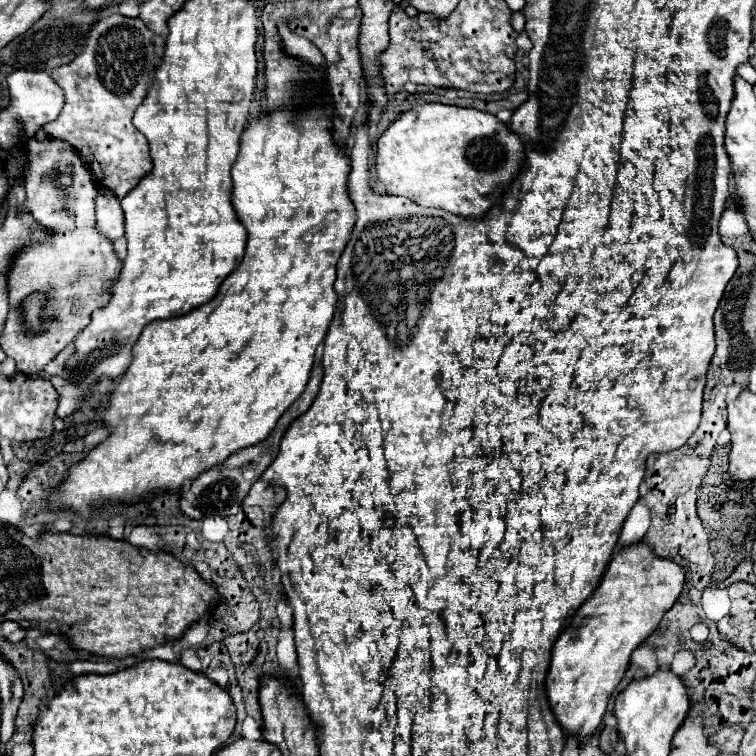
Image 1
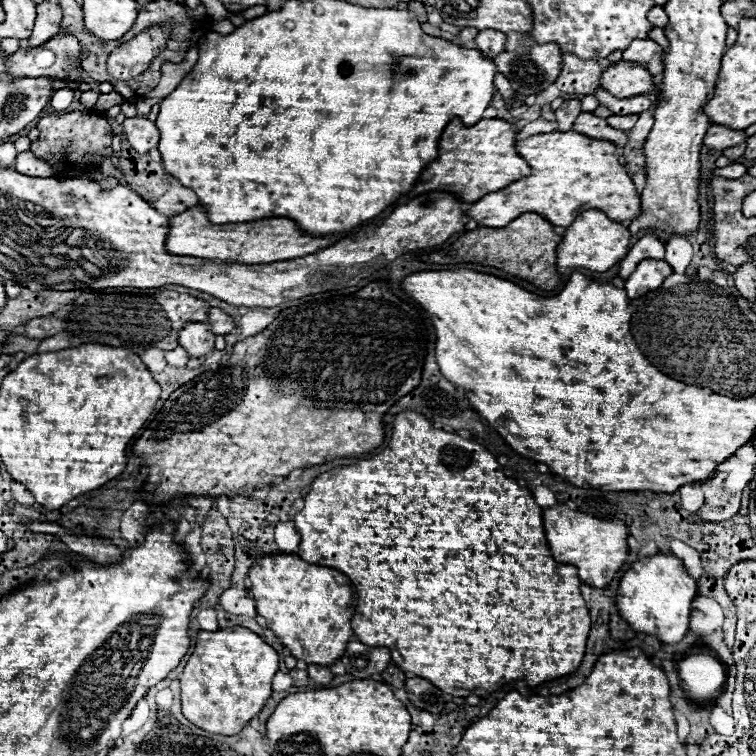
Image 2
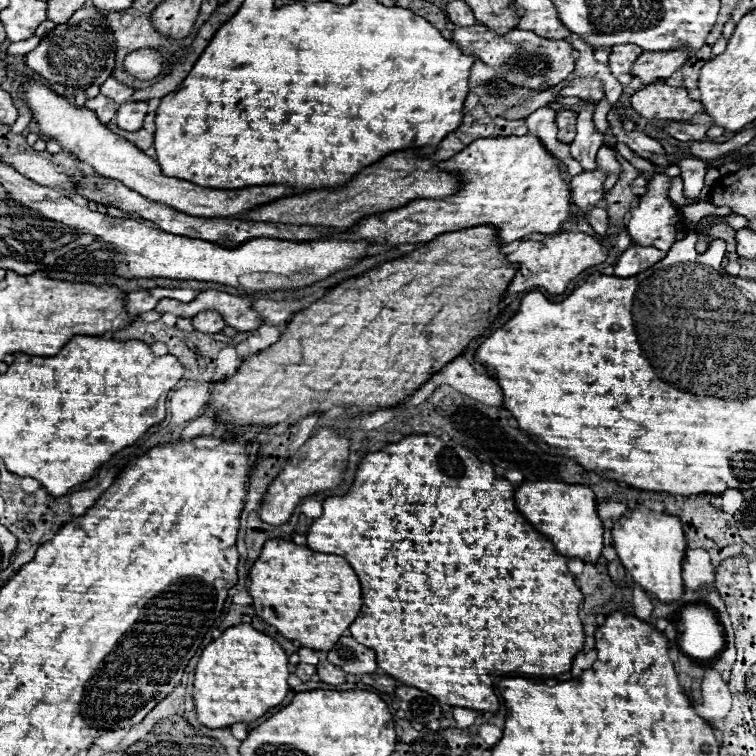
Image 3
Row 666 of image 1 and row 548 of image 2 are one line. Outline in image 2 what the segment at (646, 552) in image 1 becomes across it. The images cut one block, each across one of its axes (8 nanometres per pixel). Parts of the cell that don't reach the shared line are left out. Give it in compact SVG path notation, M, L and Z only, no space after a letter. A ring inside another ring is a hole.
M564 504L542 508L542 518L552 558L560 564L574 566L582 582L590 584L592 588L604 588L624 564L628 556L628 544L626 544L628 530L622 520L610 520L610 522L598 520L590 514L572 510Z

